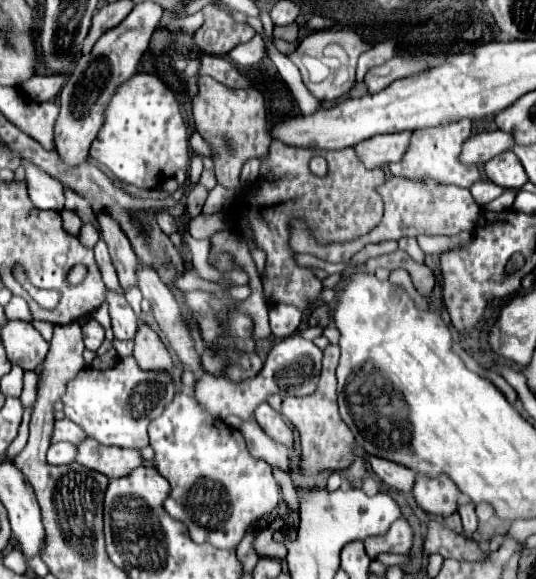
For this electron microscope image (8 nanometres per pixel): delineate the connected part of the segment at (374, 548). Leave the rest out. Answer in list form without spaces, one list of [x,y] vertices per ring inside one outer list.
[[[401,519],[397,525],[391,525],[387,535],[369,537],[363,545],[371,559],[377,559],[381,553],[409,553],[413,545],[413,529],[405,519]]]

